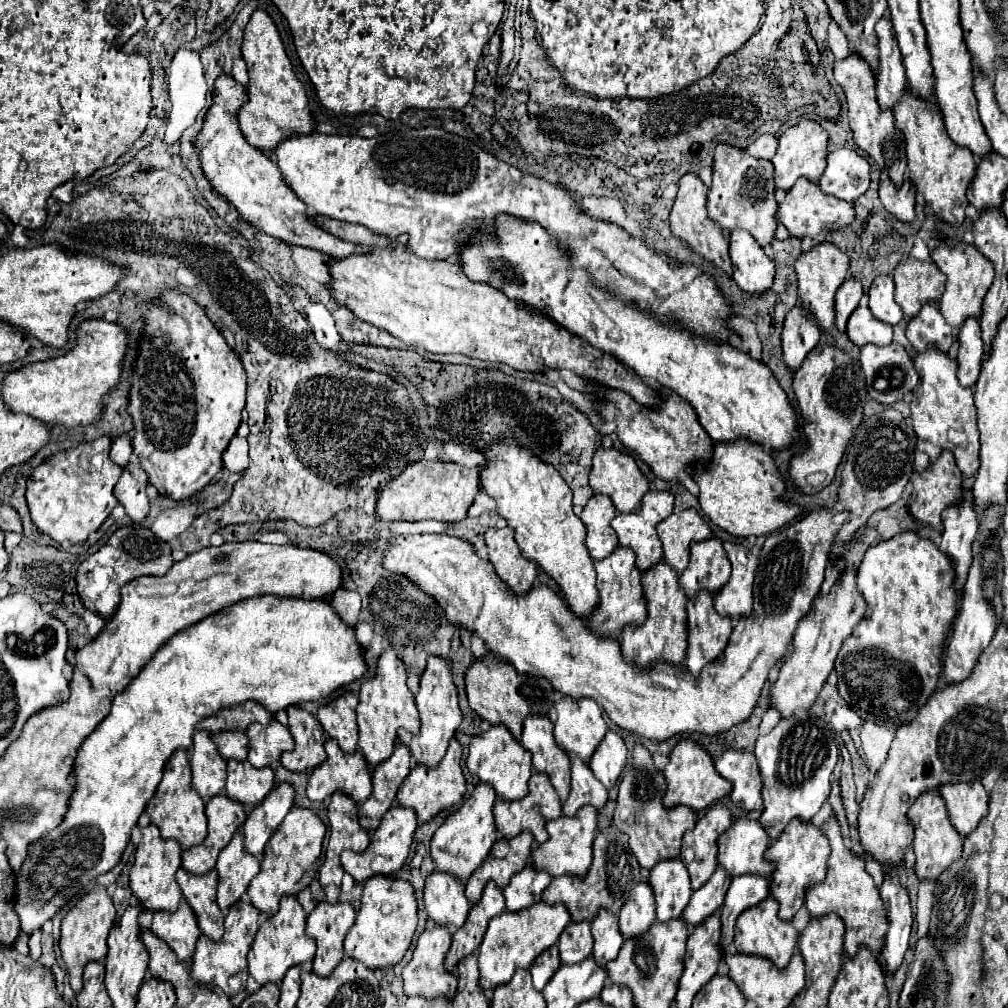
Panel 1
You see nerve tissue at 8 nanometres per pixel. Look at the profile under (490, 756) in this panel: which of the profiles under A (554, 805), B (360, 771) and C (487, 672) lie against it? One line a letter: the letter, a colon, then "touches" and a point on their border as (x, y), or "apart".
A: touches (522, 796)
B: apart
C: touches (507, 730)

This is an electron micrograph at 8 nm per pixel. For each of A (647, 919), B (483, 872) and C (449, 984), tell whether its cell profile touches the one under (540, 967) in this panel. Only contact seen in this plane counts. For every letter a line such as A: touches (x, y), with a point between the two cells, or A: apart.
A: apart
B: apart
C: apart

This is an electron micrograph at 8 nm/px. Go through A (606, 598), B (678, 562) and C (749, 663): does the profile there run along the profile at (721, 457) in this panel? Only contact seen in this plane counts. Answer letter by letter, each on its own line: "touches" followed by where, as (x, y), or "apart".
A: apart
B: touches (704, 515)
C: touches (785, 525)

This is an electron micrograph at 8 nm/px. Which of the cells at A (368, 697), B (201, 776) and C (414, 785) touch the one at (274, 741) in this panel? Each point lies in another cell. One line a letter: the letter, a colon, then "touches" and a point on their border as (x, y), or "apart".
A: apart
B: apart
C: apart

